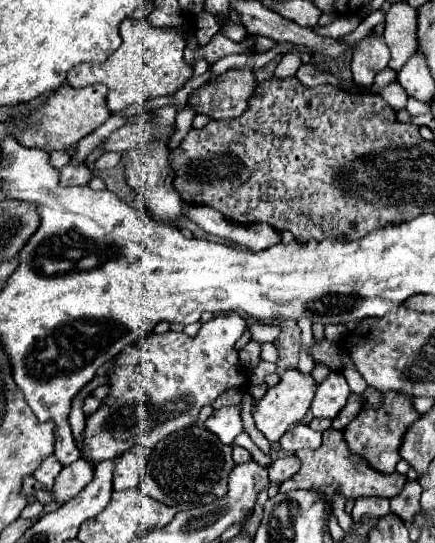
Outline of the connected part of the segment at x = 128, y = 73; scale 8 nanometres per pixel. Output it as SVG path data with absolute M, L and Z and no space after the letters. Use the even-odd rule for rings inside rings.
M127 17L121 23L121 39L121 47L101 67L77 65L67 73L67 85L71 87L103 83L109 89L107 107L113 115L127 109L129 105L143 105L149 99L173 95L193 77L193 69L183 61L185 39L181 37L181 31L151 27L147 19Z

